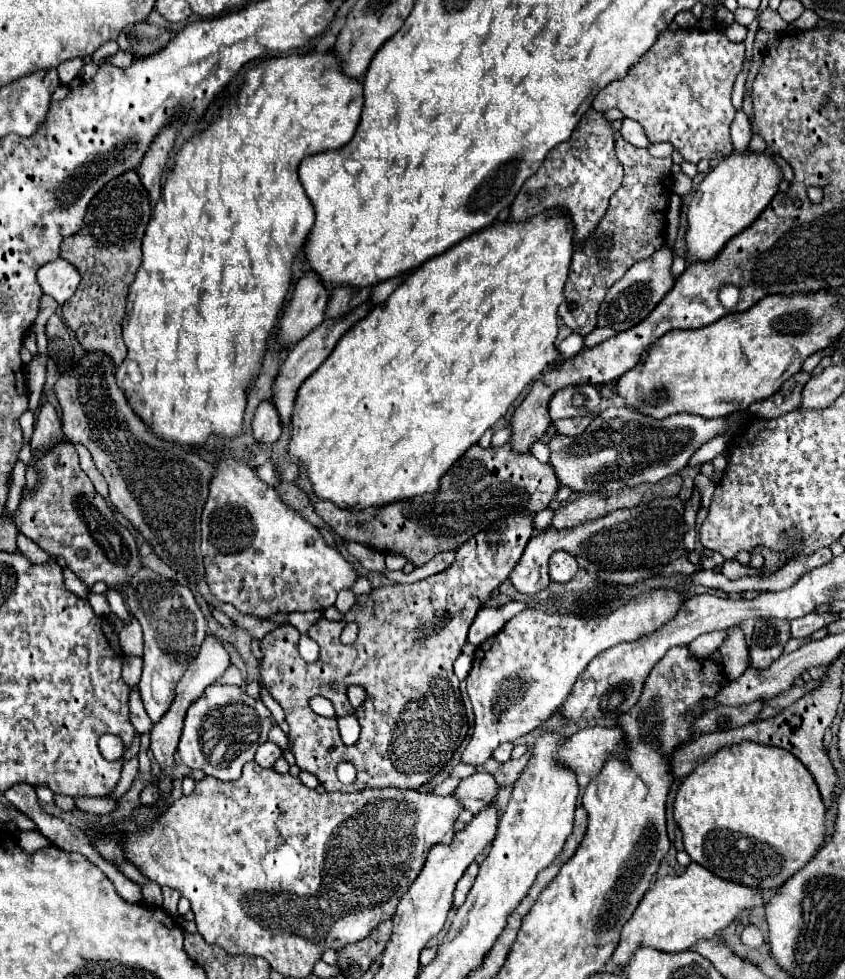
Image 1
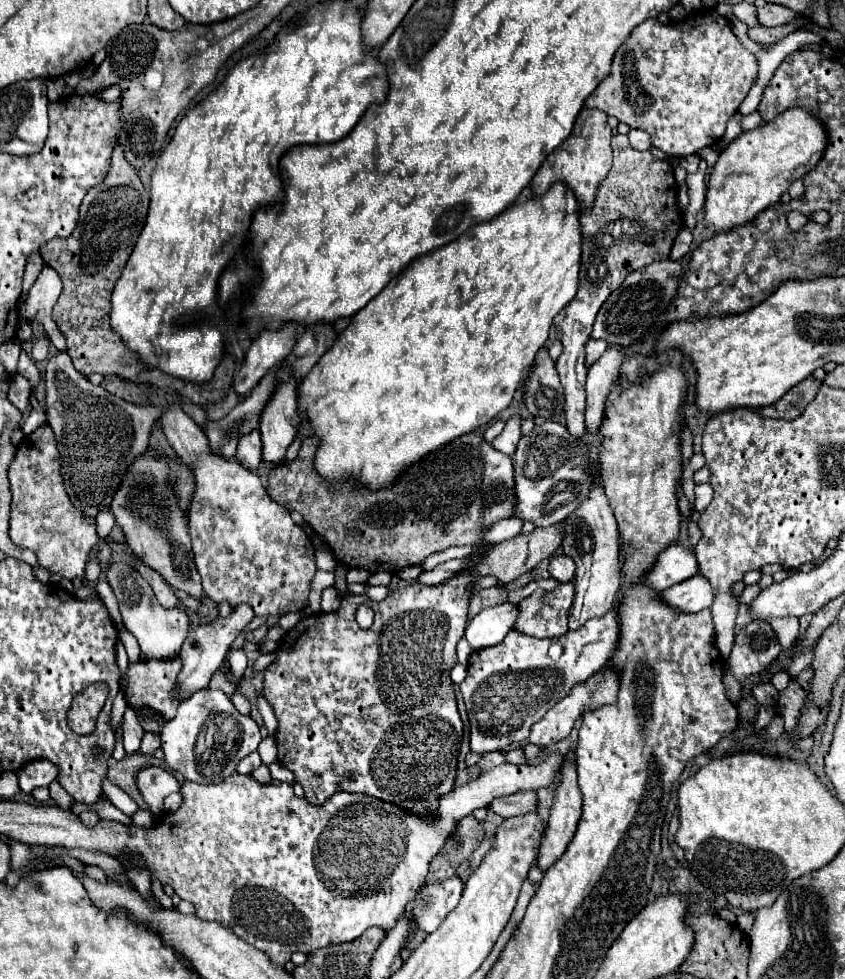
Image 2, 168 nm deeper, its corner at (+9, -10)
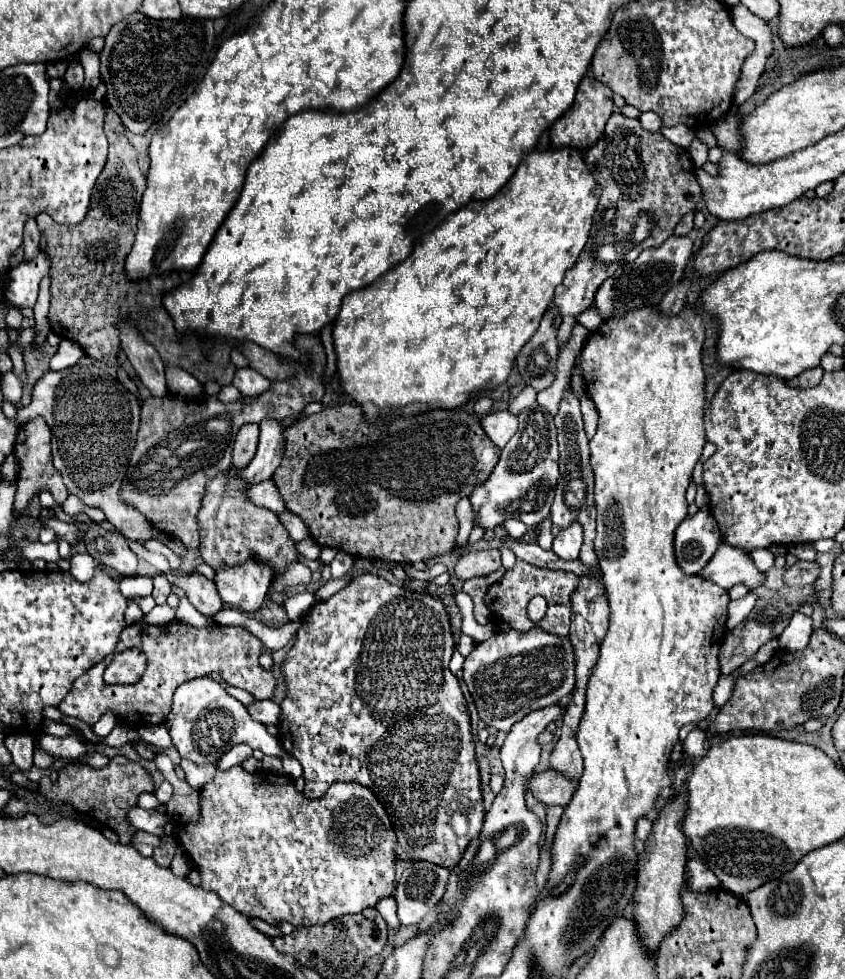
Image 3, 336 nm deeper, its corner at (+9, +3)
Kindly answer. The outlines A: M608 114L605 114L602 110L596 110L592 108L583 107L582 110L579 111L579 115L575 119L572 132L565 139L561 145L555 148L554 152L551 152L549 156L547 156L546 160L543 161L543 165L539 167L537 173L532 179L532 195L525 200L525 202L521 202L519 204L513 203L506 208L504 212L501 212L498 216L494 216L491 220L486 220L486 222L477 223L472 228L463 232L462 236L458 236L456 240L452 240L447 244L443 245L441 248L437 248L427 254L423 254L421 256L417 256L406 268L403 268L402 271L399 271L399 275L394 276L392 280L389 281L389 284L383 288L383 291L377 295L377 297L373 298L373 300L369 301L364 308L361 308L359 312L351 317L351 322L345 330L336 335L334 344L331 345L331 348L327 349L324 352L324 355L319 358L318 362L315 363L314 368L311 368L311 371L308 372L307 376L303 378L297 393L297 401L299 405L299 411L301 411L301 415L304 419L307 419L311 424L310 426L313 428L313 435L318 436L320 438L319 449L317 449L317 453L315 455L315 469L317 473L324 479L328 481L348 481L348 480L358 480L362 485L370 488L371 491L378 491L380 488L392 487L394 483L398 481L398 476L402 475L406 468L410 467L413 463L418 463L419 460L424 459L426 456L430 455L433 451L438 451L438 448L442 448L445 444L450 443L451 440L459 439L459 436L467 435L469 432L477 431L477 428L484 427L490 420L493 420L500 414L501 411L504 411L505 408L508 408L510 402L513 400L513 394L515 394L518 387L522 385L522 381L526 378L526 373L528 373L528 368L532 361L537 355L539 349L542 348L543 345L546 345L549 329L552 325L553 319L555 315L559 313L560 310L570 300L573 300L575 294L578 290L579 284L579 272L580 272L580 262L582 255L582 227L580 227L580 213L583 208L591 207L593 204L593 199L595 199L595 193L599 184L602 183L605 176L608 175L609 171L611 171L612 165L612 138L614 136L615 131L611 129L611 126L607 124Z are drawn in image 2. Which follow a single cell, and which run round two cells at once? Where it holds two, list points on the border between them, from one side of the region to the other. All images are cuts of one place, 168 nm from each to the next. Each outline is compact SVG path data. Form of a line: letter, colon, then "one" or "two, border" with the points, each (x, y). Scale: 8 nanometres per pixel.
A: two, border (532, 195), (541, 194), (555, 181), (562, 180), (583, 207)

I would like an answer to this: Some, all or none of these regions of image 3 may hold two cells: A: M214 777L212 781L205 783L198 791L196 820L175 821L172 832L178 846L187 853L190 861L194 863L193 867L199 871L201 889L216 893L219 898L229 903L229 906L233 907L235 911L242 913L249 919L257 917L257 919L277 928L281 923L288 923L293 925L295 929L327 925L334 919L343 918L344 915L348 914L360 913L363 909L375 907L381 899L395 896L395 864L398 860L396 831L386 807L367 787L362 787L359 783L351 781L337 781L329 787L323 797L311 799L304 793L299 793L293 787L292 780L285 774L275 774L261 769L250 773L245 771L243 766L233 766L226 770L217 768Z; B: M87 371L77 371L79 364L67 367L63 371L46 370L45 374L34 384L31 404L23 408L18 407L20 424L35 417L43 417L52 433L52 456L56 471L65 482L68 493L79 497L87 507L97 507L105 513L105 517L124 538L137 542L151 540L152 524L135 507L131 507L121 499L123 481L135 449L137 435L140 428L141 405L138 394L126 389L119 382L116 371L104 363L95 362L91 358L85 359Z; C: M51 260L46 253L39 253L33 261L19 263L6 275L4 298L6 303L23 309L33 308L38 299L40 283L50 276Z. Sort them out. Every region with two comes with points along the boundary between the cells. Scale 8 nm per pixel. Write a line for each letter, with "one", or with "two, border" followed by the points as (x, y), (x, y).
A: one
B: one
C: one

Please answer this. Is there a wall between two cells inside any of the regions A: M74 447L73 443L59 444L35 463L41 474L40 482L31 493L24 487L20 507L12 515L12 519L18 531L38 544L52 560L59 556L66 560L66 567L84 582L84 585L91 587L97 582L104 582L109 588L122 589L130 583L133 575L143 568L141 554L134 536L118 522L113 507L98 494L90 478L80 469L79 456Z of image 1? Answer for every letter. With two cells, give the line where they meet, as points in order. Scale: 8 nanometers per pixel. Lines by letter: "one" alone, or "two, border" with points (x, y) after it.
A: one

